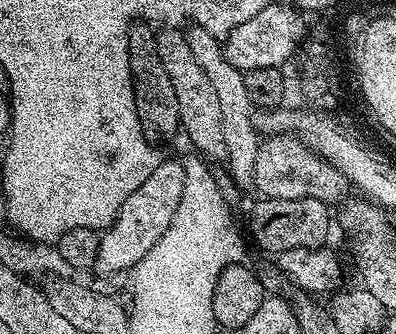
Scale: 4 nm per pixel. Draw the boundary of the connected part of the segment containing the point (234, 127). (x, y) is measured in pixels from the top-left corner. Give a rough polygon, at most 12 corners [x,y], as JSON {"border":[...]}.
{"border":[[190,25],[195,60],[223,111],[227,173],[252,187],[259,130],[245,75],[218,35]]}

